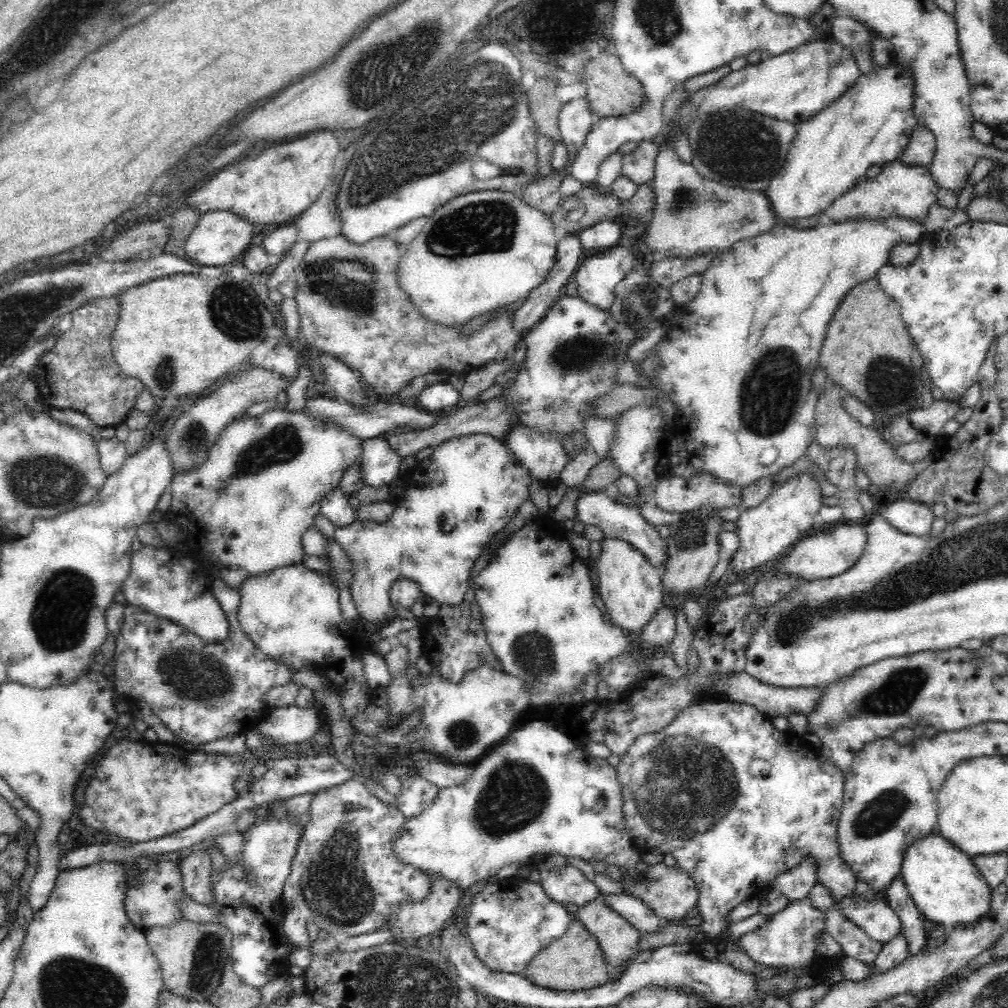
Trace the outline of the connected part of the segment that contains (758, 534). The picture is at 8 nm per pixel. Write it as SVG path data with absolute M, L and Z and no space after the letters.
M799 473L775 487L774 492L770 492L770 496L757 507L741 510L740 516L734 521L736 530L733 532L738 535L740 542L730 560L732 570L736 574L758 571L763 564L773 564L786 555L796 542L812 530L812 518L819 513L823 499L816 477L810 473Z

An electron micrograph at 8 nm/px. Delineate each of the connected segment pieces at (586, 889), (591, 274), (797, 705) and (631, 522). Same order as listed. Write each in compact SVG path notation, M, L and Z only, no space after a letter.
M572 866L548 871L548 876L542 876L539 883L549 900L562 905L572 902L581 907L601 894L595 880Z
M614 248L604 256L588 258L573 274L578 284L577 294L587 304L599 311L612 307L615 300L615 286L634 270L634 256L630 248Z
M745 671L735 673L734 676L718 676L712 680L714 690L726 694L730 701L734 703L743 703L753 705L759 712L769 715L771 719L776 717L788 717L792 714L803 714L808 716L814 706L818 706L819 692L821 688L778 688L754 679Z
M584 491L577 500L577 513L575 518L602 529L606 537L622 537L629 541L634 548L638 549L660 572L667 561L665 539L659 535L657 527L650 525L639 513L639 506L626 506L617 503L614 498L608 497L603 491Z

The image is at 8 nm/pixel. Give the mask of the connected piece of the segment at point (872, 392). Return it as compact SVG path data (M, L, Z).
M872 277L860 281L850 289L828 322L826 336L822 340L819 367L824 370L829 382L846 389L850 395L873 410L878 416L878 424L886 424L888 418L914 410L916 401L922 396L926 376L922 369L914 367L910 361L914 347L910 335L907 334L898 302L887 296L881 289L879 280Z

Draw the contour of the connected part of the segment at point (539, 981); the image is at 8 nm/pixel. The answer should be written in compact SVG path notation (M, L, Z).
M572 918L572 922L567 926L566 932L560 937L556 937L548 945L544 945L534 958L527 964L524 974L530 982L544 988L552 990L588 990L603 985L608 980L608 967L603 962L602 949L598 944L598 939L590 934L584 924Z

